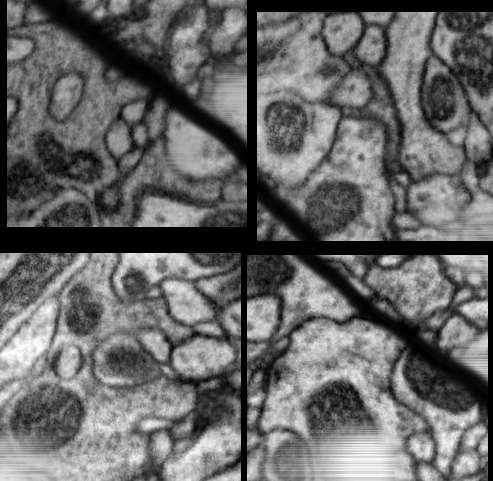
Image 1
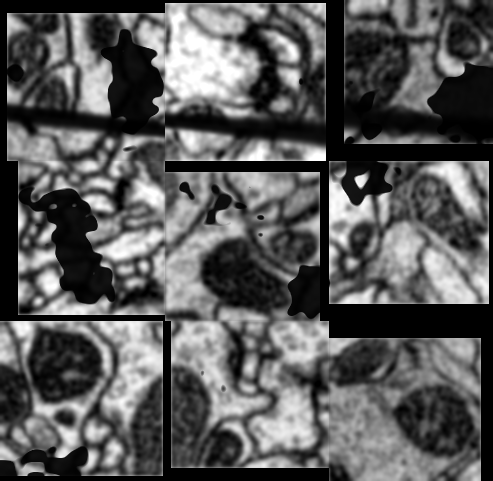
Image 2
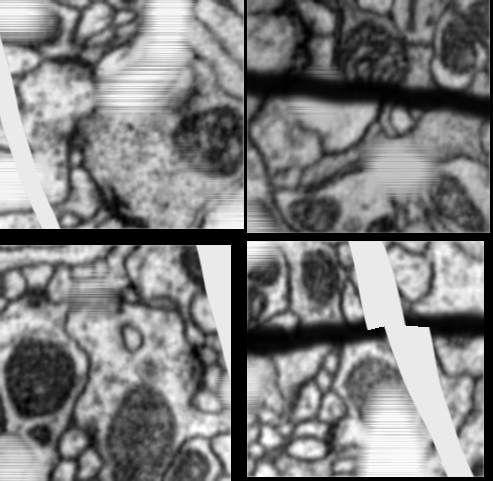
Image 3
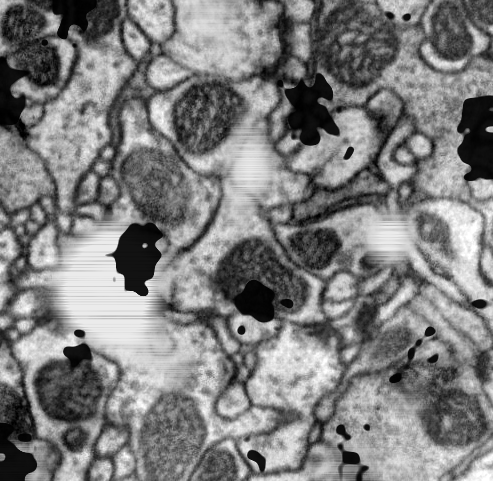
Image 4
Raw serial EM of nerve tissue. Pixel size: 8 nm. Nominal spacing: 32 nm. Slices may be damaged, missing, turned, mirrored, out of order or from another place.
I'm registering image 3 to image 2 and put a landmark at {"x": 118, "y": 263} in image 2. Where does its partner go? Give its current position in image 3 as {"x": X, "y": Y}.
{"x": 75, "y": 265}

